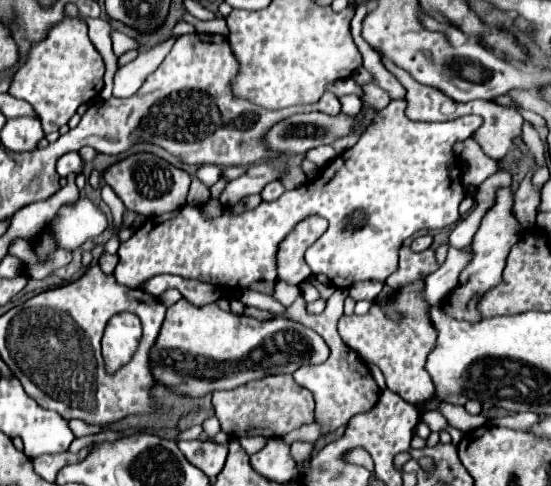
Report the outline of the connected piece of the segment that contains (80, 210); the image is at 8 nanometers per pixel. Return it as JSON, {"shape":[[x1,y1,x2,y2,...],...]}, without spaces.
{"shape":[[82,198,72,206,62,206,48,226,48,230,60,242,60,248,66,248,70,252,86,240,102,234,104,228,106,216,88,198]]}

